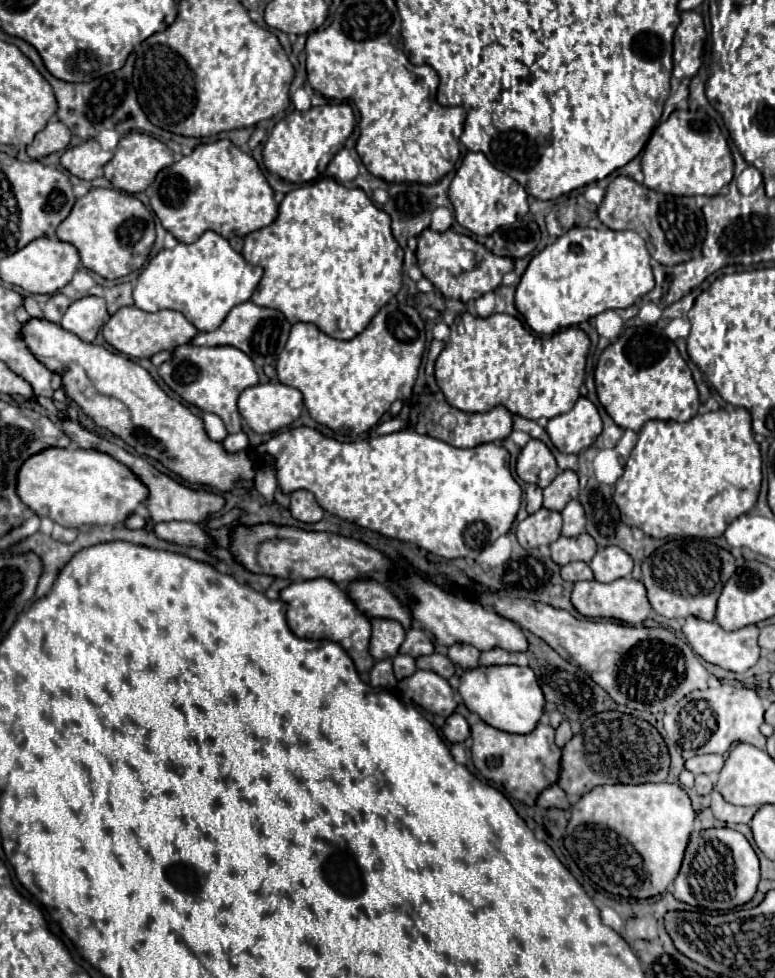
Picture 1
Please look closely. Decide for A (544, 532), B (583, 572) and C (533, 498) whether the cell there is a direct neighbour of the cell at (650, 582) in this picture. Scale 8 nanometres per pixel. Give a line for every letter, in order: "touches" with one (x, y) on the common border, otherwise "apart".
A: apart
B: apart
C: apart

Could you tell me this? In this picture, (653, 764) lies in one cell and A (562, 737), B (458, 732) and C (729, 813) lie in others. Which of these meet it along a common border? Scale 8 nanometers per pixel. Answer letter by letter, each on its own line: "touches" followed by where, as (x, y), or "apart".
A: touches (568, 739)
B: apart
C: apart

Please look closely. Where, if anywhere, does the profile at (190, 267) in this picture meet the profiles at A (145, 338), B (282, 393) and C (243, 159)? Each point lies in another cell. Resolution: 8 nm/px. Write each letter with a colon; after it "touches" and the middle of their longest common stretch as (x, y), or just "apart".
A: touches (169, 309)
B: apart
C: touches (201, 235)

